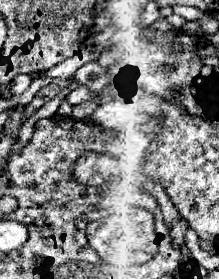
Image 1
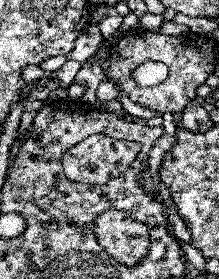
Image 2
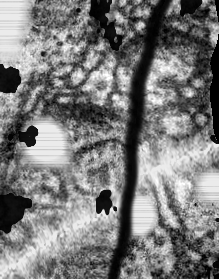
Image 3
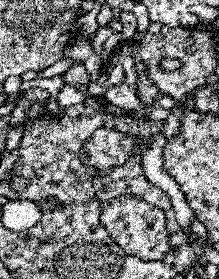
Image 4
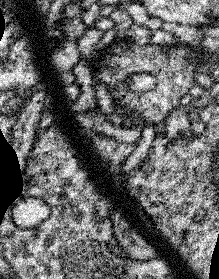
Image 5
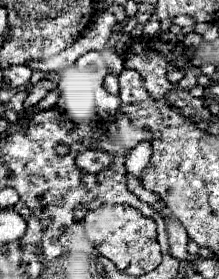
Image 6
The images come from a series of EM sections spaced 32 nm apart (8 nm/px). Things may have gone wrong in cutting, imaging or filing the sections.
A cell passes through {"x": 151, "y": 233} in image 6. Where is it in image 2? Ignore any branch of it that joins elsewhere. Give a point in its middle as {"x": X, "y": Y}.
{"x": 116, "y": 231}

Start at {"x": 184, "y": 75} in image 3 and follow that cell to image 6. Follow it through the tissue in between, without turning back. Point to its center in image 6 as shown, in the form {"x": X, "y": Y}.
{"x": 153, "y": 58}

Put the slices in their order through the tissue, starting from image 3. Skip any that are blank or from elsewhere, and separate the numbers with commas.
3, 2, 5, 4, 1, 6

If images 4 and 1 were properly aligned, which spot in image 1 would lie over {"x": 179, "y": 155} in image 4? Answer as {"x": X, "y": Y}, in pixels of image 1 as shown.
{"x": 166, "y": 157}

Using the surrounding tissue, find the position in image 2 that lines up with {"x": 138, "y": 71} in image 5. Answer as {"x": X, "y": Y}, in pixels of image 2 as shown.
{"x": 150, "y": 63}

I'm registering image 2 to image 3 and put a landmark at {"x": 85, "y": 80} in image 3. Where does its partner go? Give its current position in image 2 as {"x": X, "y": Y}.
{"x": 76, "y": 72}

